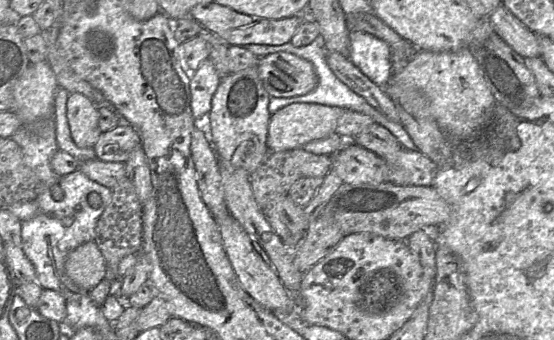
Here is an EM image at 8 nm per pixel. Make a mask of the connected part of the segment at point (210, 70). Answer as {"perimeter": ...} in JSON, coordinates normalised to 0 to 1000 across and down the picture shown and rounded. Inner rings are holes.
{"perimeter":[[[370,174],[343,238],[345,324],[352,350],[377,335],[383,291],[399,238],[379,174]]]}

